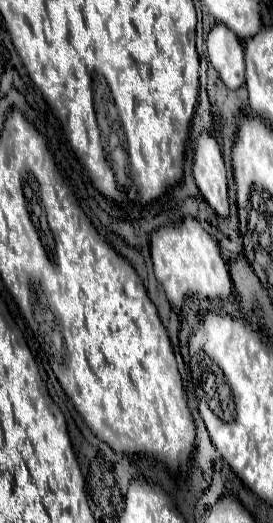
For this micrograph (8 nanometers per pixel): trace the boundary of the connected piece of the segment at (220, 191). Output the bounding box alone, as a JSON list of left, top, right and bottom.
[193,133,229,217]

